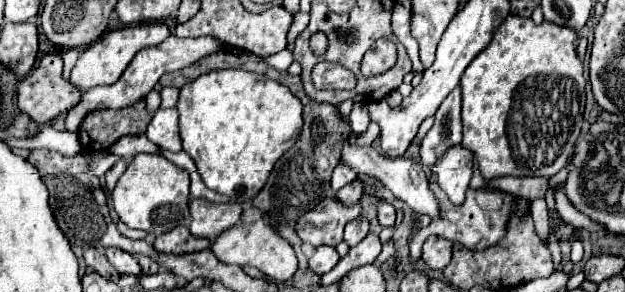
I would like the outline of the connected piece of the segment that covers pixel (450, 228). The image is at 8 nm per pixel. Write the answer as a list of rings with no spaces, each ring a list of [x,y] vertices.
[[[433,181],[429,183],[431,191],[435,193],[435,197],[439,199],[439,207],[441,207],[441,217],[433,219],[429,227],[421,227],[409,241],[409,261],[415,265],[421,259],[421,245],[425,243],[425,239],[429,235],[445,235],[445,239],[451,241],[459,241],[461,245],[473,249],[473,251],[481,251],[485,247],[491,247],[491,243],[499,243],[499,239],[503,239],[505,231],[507,231],[507,219],[511,219],[511,199],[515,199],[509,193],[503,193],[499,189],[479,189],[479,203],[477,203],[477,191],[469,189],[465,203],[455,207],[449,203],[449,199],[445,197],[445,193],[439,189],[439,185],[435,185]]]

